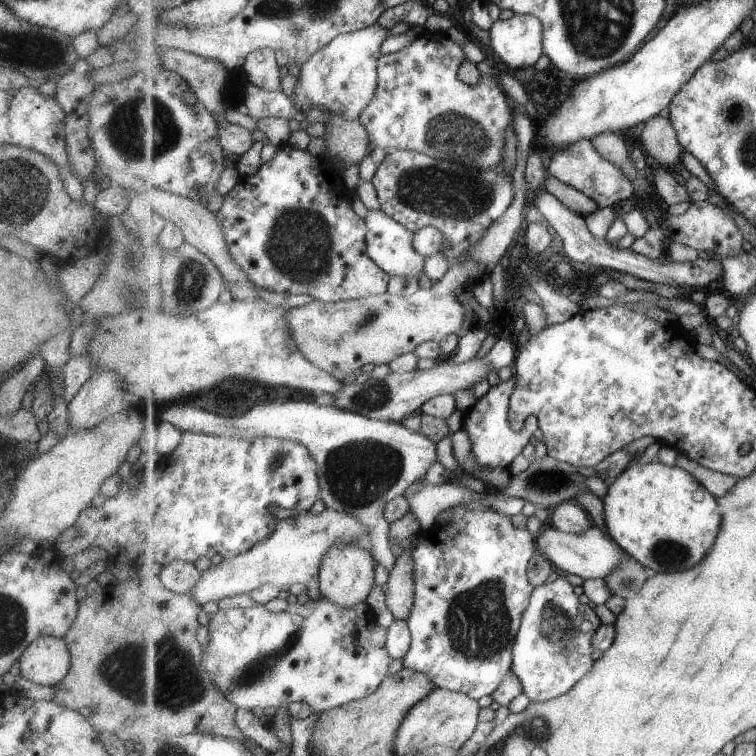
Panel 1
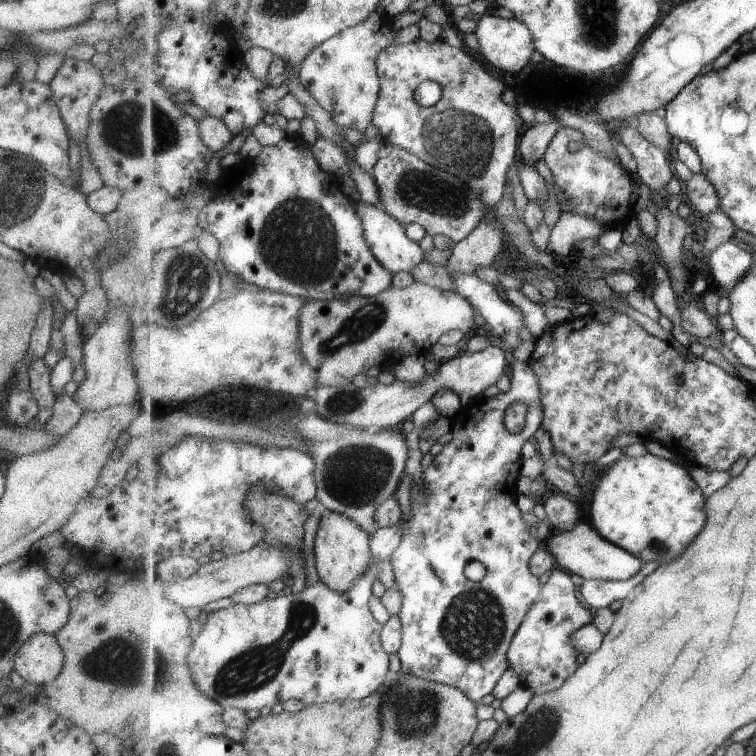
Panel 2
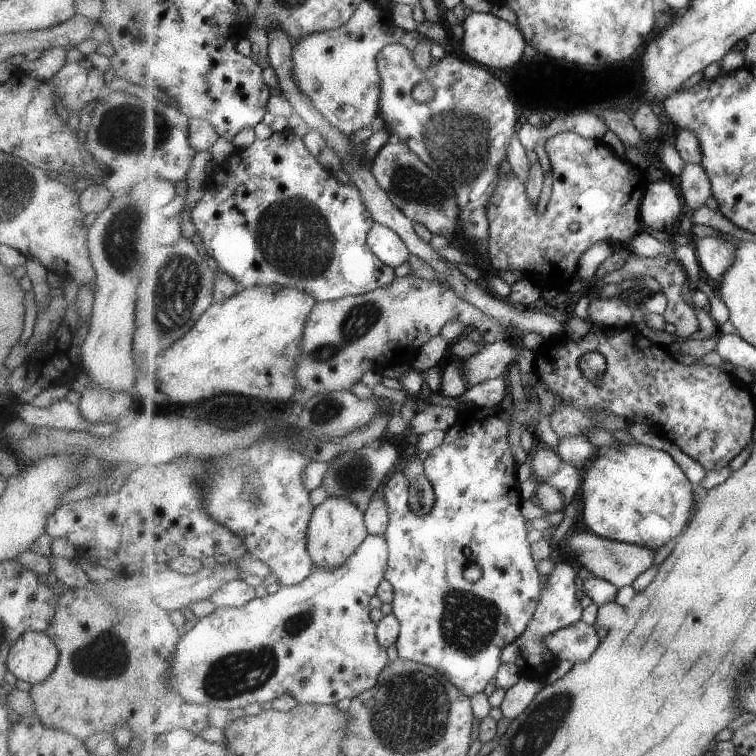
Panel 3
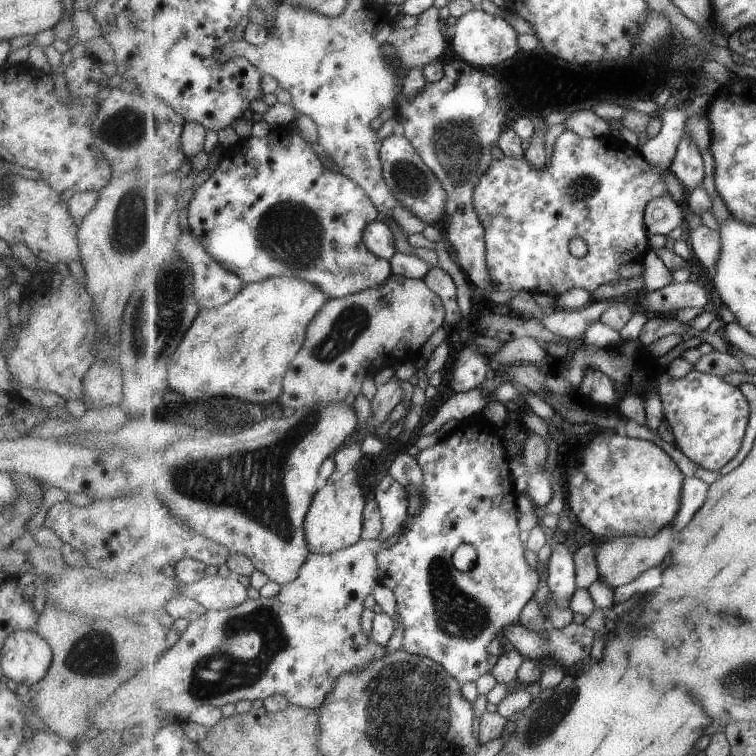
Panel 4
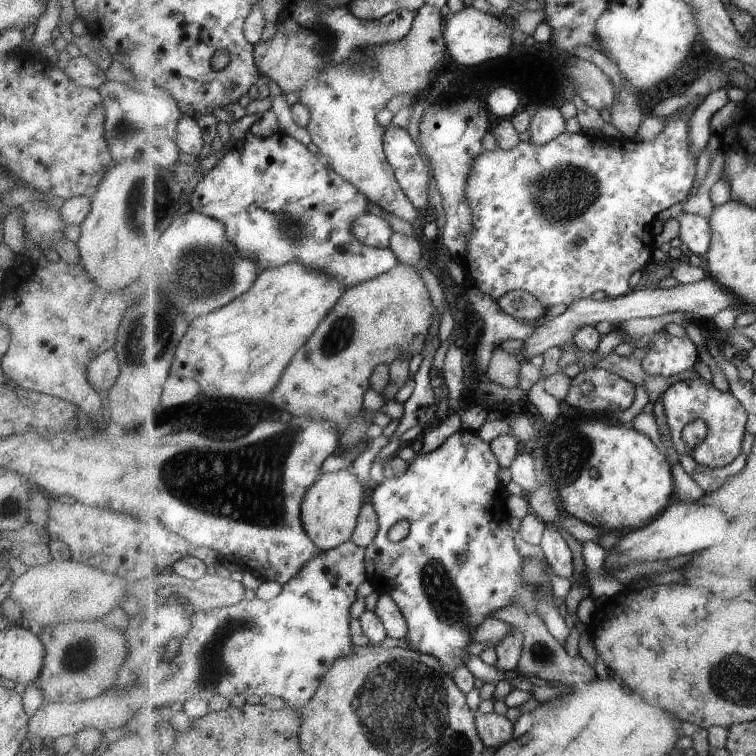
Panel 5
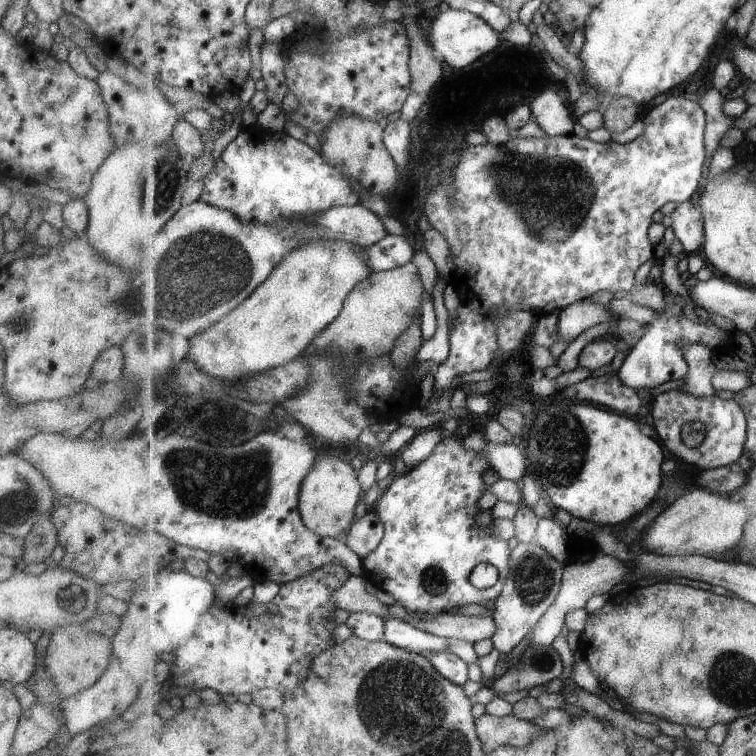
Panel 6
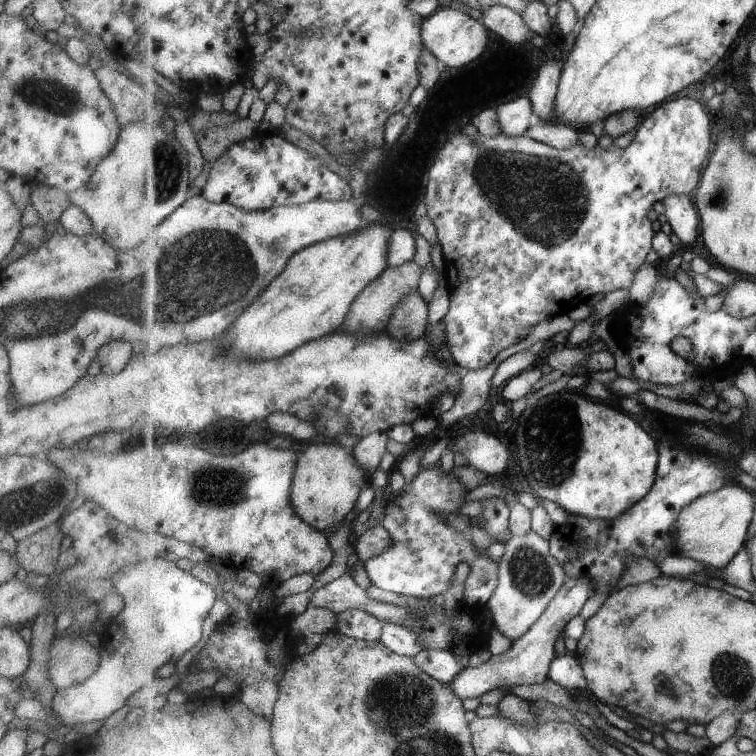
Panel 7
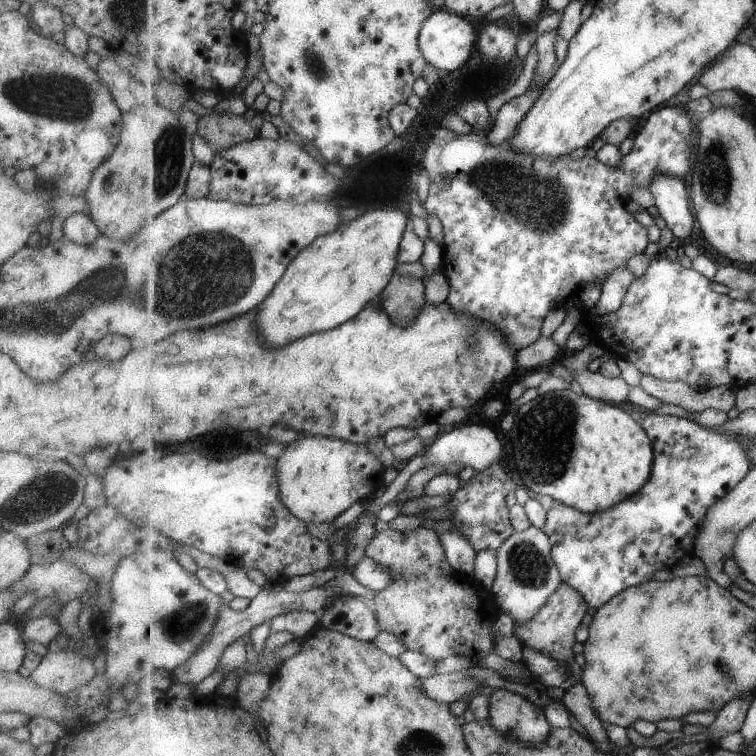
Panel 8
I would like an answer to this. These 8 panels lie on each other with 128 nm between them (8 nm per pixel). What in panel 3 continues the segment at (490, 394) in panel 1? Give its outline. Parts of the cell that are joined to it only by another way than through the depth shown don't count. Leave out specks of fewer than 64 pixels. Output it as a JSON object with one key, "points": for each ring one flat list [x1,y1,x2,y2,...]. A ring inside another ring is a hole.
{"points":[[539,400,537,402,528,402,526,408,520,408,519,410,513,406,513,412,504,412,501,406,495,406,495,408,464,408,463,411,459,413,461,418,457,419,457,422,447,431,442,444,434,448,430,455,424,460,425,464,425,476,429,478,429,482,433,485,434,493,436,494,435,504,431,509,429,514,423,516,417,516,409,504,410,501,410,490,409,482,406,480,402,471,395,471,391,478,386,482,382,488,382,493,384,494,384,499,386,500,389,508,389,528,384,534,385,538,388,540,390,559,388,562,387,572,385,573,385,579,387,579,394,588,394,601,393,613,399,622,401,622,401,630,399,638,397,639,396,647,399,651,399,656,403,660,415,661,421,664,426,664,437,668,446,677,449,677,451,684,457,685,468,697,475,696,475,694,483,693,485,686,489,683,494,683,494,678,499,672,499,668,503,666,502,654,505,647,508,647,512,642,515,642,529,626,530,620,535,614,537,604,539,604,542,587,541,574,537,572,537,561,533,556,533,544,529,543,527,540,527,534,529,534,528,520,523,516,523,511,521,510,522,498,521,498,521,488,519,488,519,478,517,478,517,468,518,462,515,460,513,452,511,452,511,440,509,440,509,430,511,430,511,422,517,420,523,430,530,429,530,424,533,421,538,421,539,412,542,411,541,404],[468,549,472,549,472,560,475,560,481,570,483,570,483,578,479,578,477,582,469,582,465,578,465,564,469,562,469,558,466,554]]}

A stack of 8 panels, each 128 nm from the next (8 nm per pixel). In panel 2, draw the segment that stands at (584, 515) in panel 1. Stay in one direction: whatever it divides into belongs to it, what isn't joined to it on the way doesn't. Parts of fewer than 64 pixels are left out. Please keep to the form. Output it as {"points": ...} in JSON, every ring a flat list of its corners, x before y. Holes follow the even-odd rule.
{"points":[[556,489,549,498,540,501,544,508,550,526,561,531,574,530,579,520,579,508,572,496]]}

